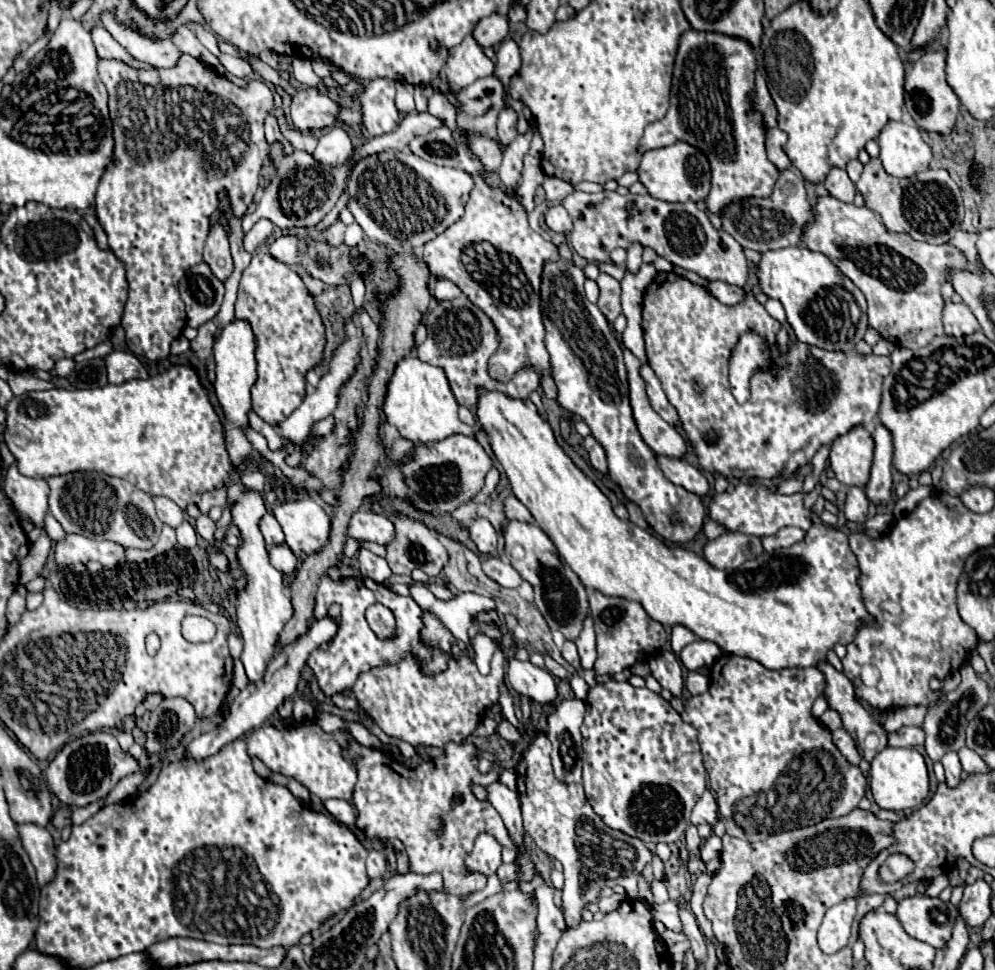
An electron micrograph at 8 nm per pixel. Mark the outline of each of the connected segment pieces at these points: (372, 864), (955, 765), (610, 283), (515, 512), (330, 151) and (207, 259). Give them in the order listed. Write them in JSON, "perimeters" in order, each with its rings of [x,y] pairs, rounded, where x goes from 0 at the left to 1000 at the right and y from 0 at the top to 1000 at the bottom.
{"perimeters":[[[[372,877],[372,879],[370,879],[368,894],[370,894],[370,904],[372,904],[372,906],[386,904],[386,900],[388,900],[388,894],[390,894],[386,879],[384,879],[384,877]]],[[[953,776],[947,780],[947,789],[949,789],[949,795],[951,795],[951,807],[955,811],[961,811],[963,805],[965,805],[965,797],[967,797],[967,791],[965,791],[965,782],[961,776]]],[[[603,281],[599,288],[601,296],[603,296],[603,308],[601,308],[601,319],[607,323],[607,327],[615,333],[623,323],[623,292],[613,286],[611,281]]],[[[511,512],[509,519],[507,519],[507,525],[509,525],[511,535],[521,535],[521,537],[527,537],[527,539],[539,539],[537,533],[533,531],[533,527],[519,512]]],[[[336,129],[332,135],[328,135],[322,141],[320,152],[314,160],[326,172],[344,172],[352,156],[354,156],[352,139],[342,129]]],[[[215,230],[209,246],[207,246],[207,255],[205,255],[205,271],[209,271],[209,275],[213,277],[213,281],[221,288],[227,290],[233,281],[233,263],[231,263],[231,253],[229,253],[229,244],[227,238],[223,236],[221,230]]]]}

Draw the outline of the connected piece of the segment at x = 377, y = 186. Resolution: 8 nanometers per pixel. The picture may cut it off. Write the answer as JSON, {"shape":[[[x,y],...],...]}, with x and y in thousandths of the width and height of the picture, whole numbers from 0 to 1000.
{"shape":[[[384,156],[354,172],[348,199],[350,215],[374,248],[396,259],[412,259],[426,255],[466,222],[474,193],[476,187],[468,176],[430,168],[414,156]]]}

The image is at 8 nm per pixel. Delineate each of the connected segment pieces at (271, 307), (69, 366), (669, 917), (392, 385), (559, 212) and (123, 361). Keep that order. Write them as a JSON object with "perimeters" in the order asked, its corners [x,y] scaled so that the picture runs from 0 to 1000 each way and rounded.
{"perimeters":[[[[265,257],[253,263],[251,273],[243,281],[235,327],[249,331],[257,349],[259,391],[253,397],[253,420],[261,432],[275,440],[304,415],[308,385],[326,370],[326,333],[304,286],[273,267]]],[[[60,370],[58,374],[56,374],[56,378],[54,378],[54,387],[58,387],[58,389],[68,389],[70,385],[72,385],[72,380],[74,380],[74,370]]],[[[669,929],[669,931],[663,931],[663,933],[655,933],[653,935],[655,939],[655,945],[659,949],[665,949],[671,958],[683,962],[685,960],[685,952],[683,952],[683,945],[681,945],[681,935],[677,933],[677,929]]],[[[418,366],[406,368],[390,395],[390,405],[386,413],[388,434],[400,440],[402,448],[414,457],[432,457],[448,453],[456,446],[468,446],[475,451],[479,443],[471,438],[466,438],[460,432],[460,415],[454,407],[452,395],[442,378],[422,372]]],[[[557,211],[549,218],[549,232],[559,240],[573,240],[575,238],[575,224],[565,211]]],[[[113,362],[109,368],[105,368],[107,380],[109,380],[109,393],[113,397],[121,397],[131,391],[147,391],[149,382],[141,374],[141,370],[135,364],[125,362]]]]}

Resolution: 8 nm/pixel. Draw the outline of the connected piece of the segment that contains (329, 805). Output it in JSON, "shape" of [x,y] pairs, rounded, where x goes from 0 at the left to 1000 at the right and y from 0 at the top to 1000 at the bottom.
{"shape":[[[328,824],[326,826],[326,832],[328,836],[344,851],[356,851],[358,848],[358,840],[356,840],[356,834],[350,826],[344,826],[344,824]]]}

